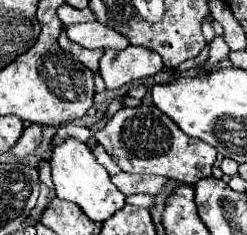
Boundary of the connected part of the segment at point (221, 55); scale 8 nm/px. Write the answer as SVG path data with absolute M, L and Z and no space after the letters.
M221 36L213 38L213 42L209 44L209 64L221 64L227 60L227 54L229 54L229 46L225 44L225 40Z

